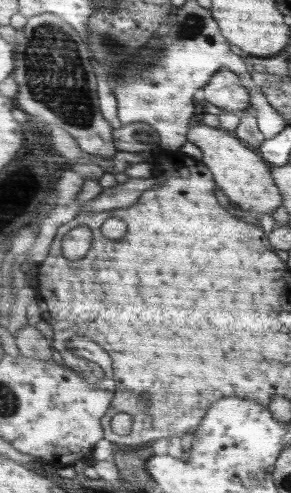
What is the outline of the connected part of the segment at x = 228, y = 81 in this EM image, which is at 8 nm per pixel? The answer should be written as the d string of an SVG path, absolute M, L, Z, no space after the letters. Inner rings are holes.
M229 68L217 72L207 86L201 88L202 102L210 102L221 110L240 114L253 108L253 92L240 86L239 76Z

